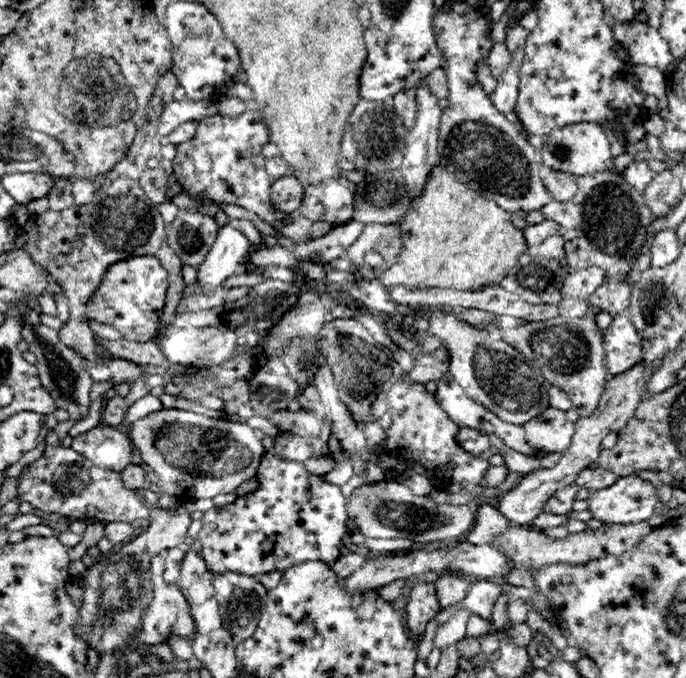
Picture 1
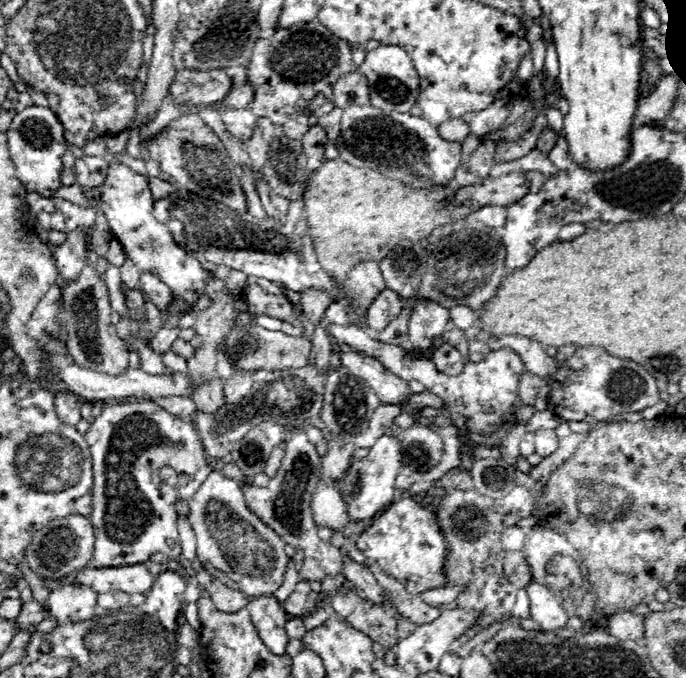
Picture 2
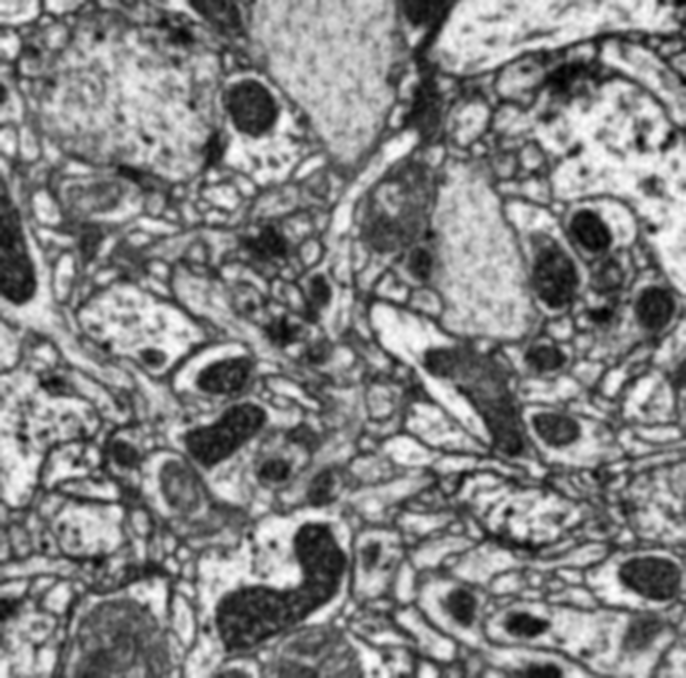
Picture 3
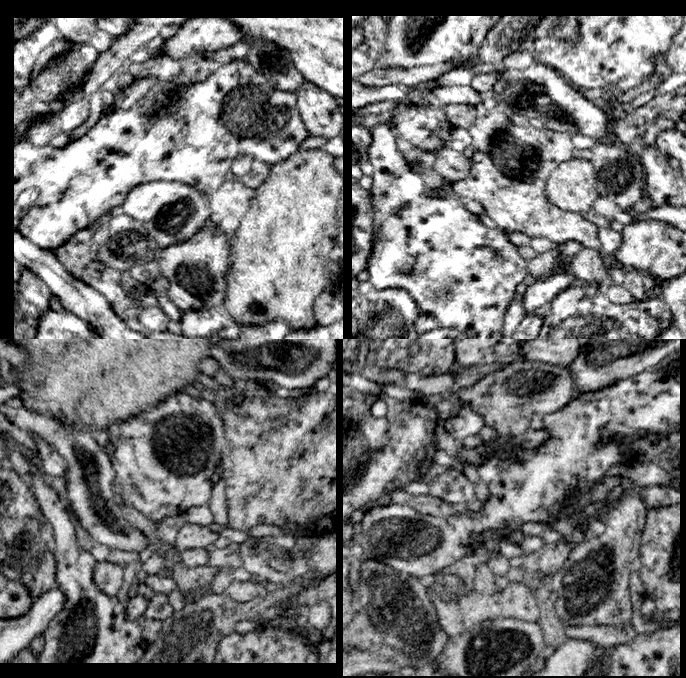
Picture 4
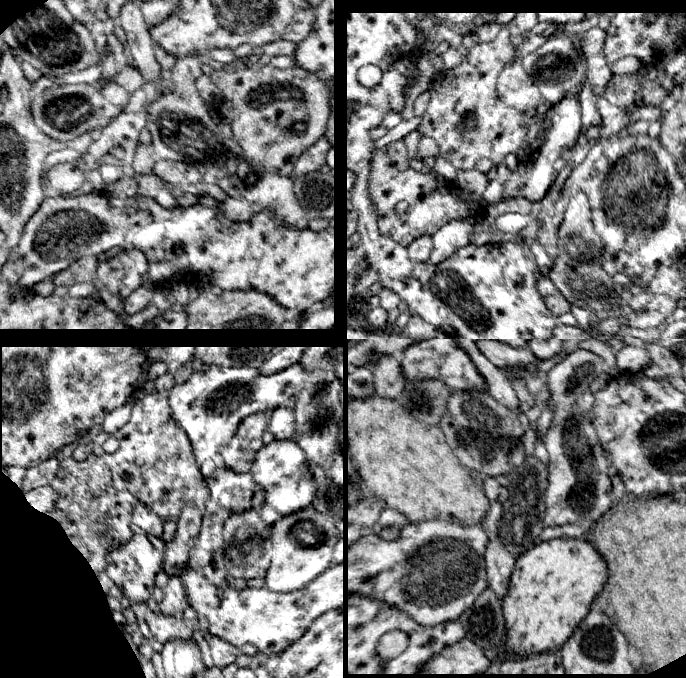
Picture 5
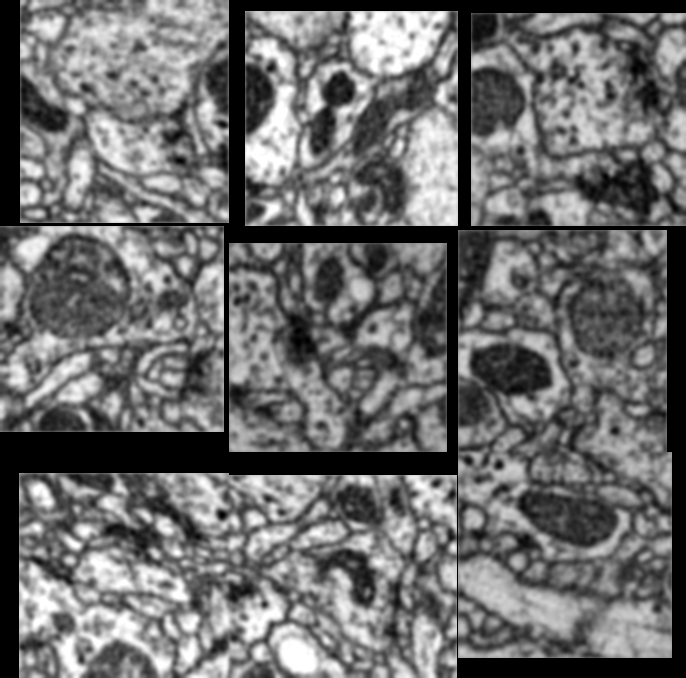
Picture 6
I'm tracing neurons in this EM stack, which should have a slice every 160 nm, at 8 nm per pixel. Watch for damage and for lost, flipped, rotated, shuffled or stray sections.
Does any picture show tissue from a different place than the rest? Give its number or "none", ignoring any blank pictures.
none

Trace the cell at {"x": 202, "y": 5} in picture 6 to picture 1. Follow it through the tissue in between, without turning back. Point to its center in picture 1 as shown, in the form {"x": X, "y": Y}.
{"x": 82, "y": 68}

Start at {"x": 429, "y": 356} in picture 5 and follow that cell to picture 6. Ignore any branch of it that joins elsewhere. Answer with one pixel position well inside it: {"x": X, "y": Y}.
{"x": 329, "y": 279}

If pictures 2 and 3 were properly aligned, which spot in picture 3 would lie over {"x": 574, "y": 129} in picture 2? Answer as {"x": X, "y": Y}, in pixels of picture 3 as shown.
{"x": 512, "y": 55}

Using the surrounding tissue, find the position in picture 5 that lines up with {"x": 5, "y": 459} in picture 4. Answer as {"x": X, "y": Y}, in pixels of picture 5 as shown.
{"x": 509, "y": 481}

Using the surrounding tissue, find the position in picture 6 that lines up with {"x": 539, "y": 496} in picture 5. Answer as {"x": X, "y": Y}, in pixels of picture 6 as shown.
{"x": 375, "y": 119}

